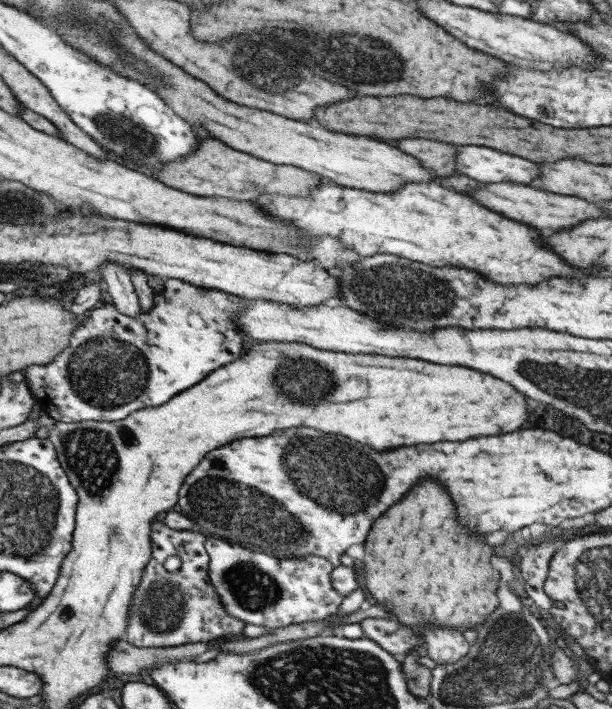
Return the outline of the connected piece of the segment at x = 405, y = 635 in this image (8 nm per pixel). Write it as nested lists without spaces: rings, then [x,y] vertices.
[[[368,617],[360,622],[363,636],[378,643],[384,650],[397,657],[408,654],[413,646],[424,644],[423,636],[418,633],[414,636],[412,630],[402,628],[392,618]]]

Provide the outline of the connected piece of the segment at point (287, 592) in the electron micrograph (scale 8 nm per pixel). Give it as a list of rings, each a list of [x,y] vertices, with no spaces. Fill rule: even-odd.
[[[208,536],[204,542],[208,554],[208,578],[218,593],[226,614],[248,624],[278,627],[324,620],[337,614],[344,596],[332,586],[332,562],[326,558],[276,558],[253,552],[229,542]]]

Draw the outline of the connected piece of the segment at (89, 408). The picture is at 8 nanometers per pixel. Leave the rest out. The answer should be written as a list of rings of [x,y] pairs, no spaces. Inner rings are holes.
[[[163,279],[162,294],[155,294],[151,312],[141,310],[137,318],[119,314],[111,304],[92,309],[76,327],[63,352],[52,362],[30,365],[24,369],[26,381],[40,409],[54,421],[118,421],[141,409],[154,409],[166,404],[183,390],[197,385],[212,371],[228,364],[245,353],[250,341],[236,326],[235,314],[245,305],[241,297],[222,291],[206,290],[200,294],[198,287],[183,280]]]

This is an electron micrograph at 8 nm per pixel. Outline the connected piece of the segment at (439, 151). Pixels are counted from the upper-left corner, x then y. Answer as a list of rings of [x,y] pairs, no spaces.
[[[422,138],[402,139],[398,144],[401,152],[420,160],[424,168],[432,168],[438,178],[447,178],[455,172],[456,145]]]

